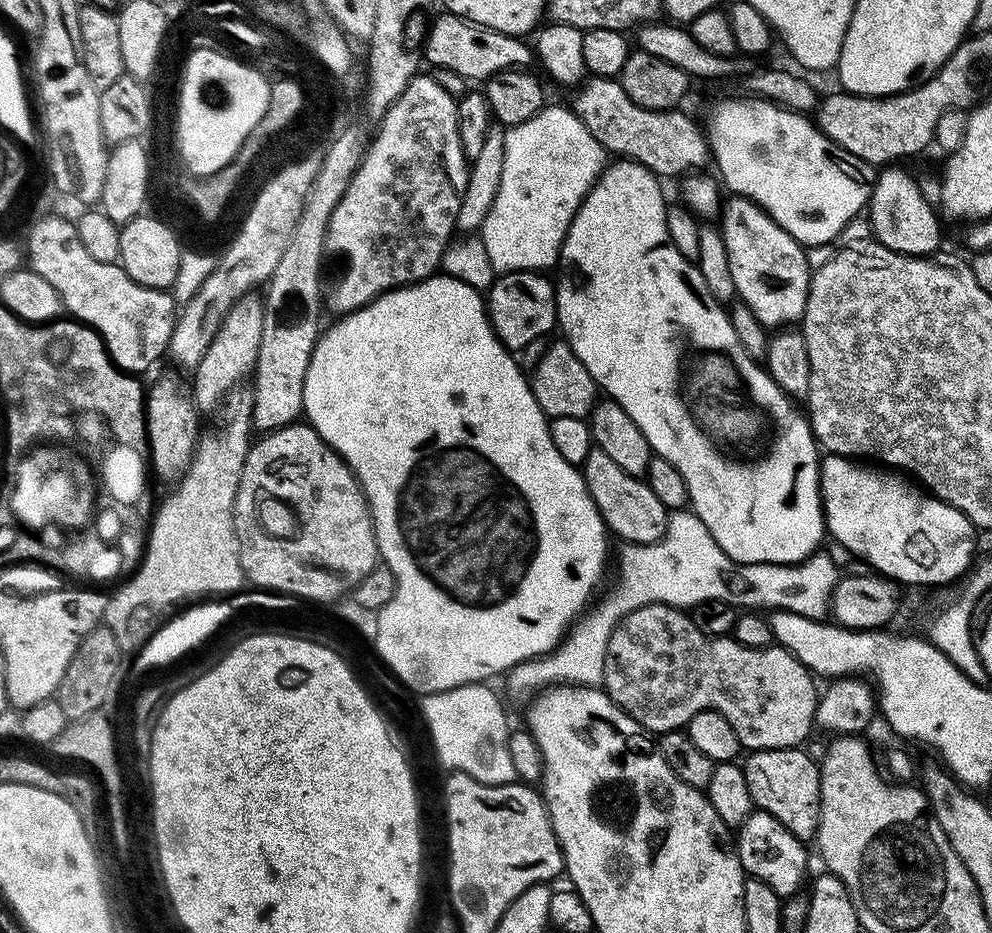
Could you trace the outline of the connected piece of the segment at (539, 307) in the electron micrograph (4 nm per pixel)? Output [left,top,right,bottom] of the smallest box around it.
[486,272,558,354]

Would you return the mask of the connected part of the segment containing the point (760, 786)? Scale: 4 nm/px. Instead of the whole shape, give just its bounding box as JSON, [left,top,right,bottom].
[742,748,820,842]

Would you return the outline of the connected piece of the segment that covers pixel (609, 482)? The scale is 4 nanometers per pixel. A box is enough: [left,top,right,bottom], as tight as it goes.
[582,447,670,545]

